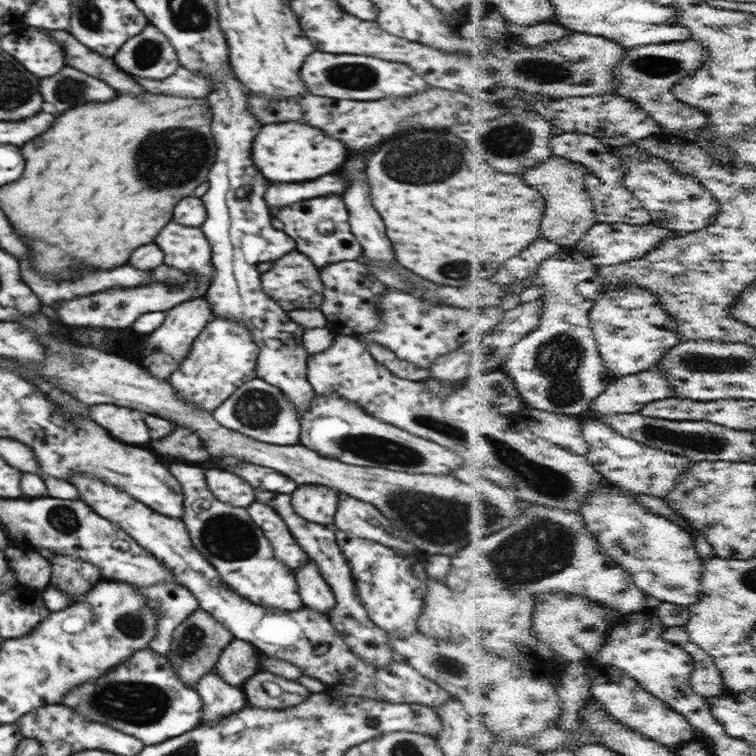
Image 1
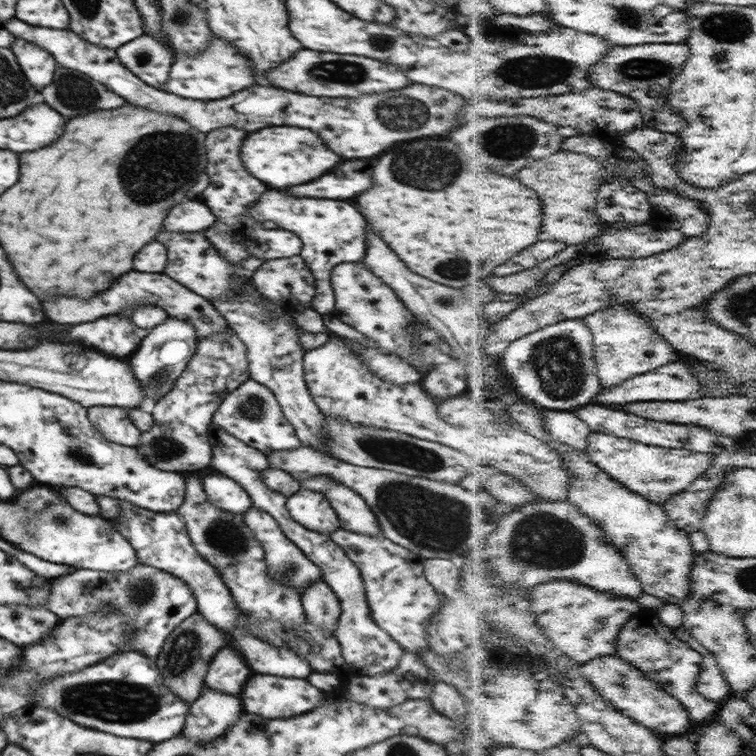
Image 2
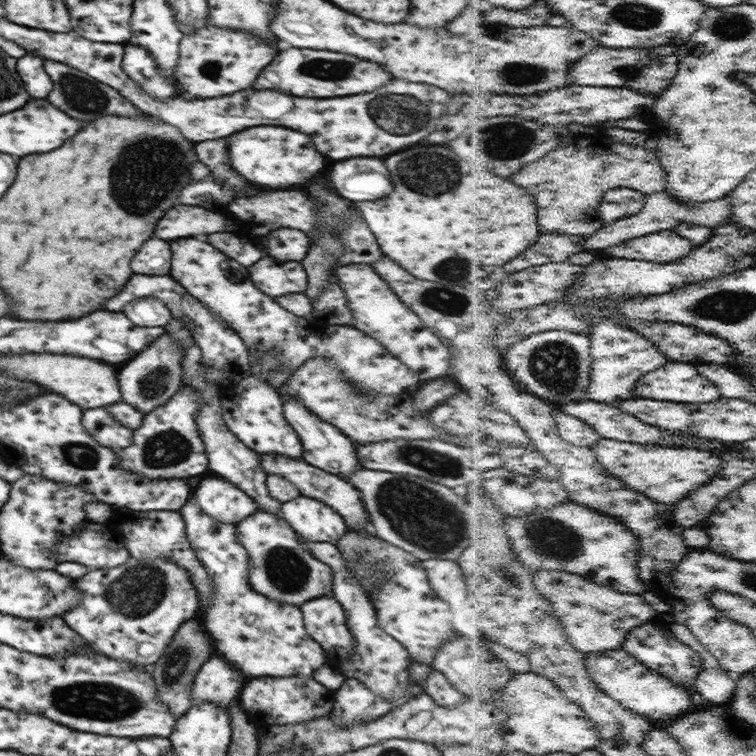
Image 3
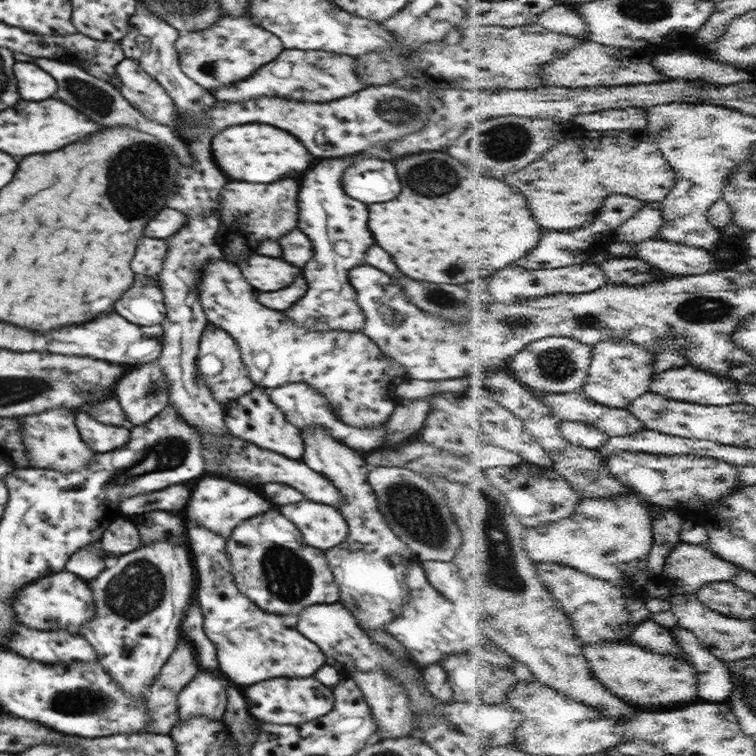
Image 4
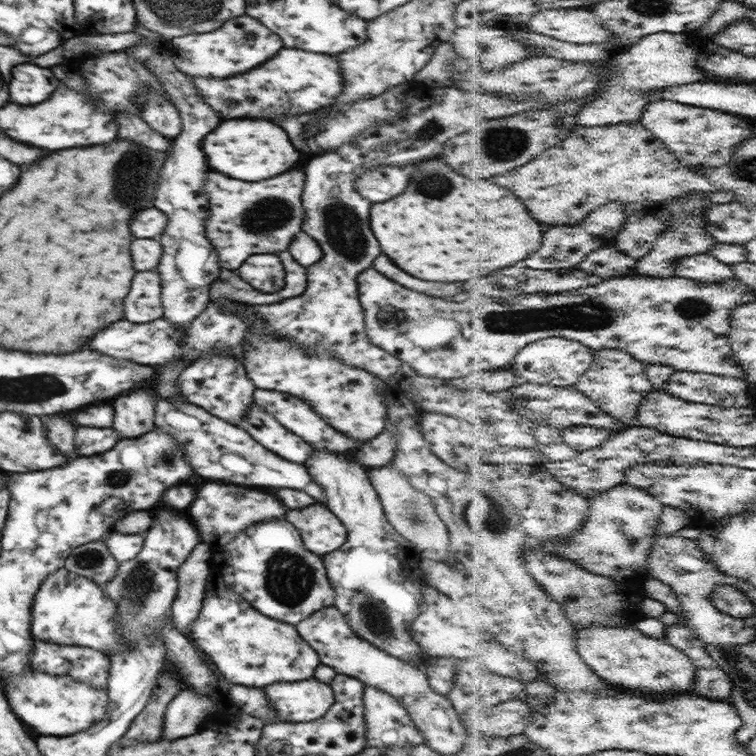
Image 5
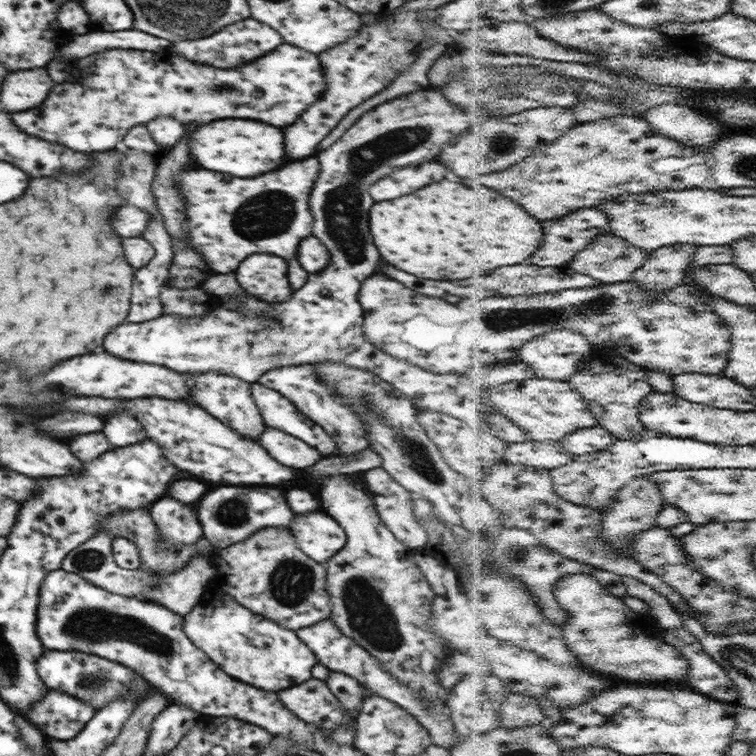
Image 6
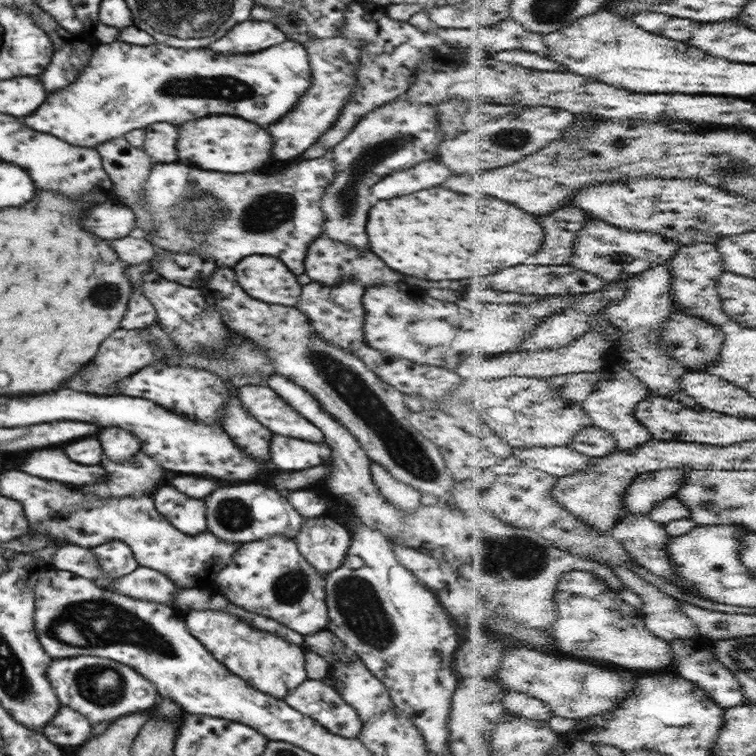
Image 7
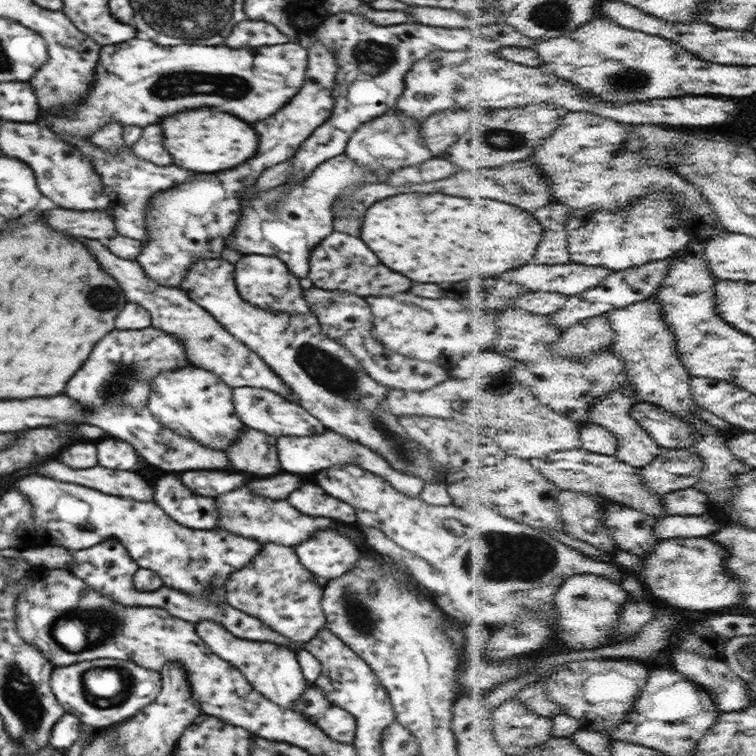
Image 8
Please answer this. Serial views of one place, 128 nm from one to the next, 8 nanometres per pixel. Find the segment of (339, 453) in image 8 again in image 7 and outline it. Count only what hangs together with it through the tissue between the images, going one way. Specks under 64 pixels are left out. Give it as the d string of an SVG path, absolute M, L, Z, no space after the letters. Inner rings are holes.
M274 436L270 442L272 462L280 470L304 470L330 462L328 444L312 444L288 436ZM371 460L370 473L384 500L407 513L413 513L420 503L421 492L396 480L386 468Z

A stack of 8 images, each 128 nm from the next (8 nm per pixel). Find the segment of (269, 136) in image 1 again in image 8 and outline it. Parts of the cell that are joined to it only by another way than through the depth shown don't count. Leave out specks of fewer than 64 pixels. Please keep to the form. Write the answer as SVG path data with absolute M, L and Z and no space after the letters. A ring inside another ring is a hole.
M214 108L176 112L174 116L168 116L164 122L158 121L157 124L164 132L164 144L174 158L174 164L192 172L220 172L238 166L252 158L258 148L258 134L254 128L250 128L250 124Z

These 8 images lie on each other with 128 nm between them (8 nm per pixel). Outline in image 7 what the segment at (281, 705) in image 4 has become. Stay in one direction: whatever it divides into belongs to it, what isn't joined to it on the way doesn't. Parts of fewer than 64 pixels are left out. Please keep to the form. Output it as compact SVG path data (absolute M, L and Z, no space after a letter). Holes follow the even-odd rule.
M307 679L299 688L291 691L284 702L337 736L358 737L363 727L356 710L325 680Z

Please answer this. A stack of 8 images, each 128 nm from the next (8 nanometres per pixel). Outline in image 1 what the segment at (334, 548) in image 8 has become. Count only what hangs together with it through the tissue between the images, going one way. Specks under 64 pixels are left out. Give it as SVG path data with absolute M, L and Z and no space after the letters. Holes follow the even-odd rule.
M302 484L291 492L291 505L303 519L332 526L338 508L337 494L338 491L322 484Z

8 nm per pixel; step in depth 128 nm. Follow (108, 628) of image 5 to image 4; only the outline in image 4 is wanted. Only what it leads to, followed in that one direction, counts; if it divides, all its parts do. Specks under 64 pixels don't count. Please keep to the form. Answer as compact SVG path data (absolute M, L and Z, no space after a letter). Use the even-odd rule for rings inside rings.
M60 571L23 586L11 602L11 609L24 626L34 630L65 630L81 634L83 624L96 616L92 589L84 579L70 571Z

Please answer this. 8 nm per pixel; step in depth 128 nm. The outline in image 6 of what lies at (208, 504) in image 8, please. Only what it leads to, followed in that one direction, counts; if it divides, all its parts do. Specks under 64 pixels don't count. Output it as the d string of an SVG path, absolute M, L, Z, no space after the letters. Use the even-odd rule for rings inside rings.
M164 496L149 510L165 547L194 544L204 536L197 512L188 504Z

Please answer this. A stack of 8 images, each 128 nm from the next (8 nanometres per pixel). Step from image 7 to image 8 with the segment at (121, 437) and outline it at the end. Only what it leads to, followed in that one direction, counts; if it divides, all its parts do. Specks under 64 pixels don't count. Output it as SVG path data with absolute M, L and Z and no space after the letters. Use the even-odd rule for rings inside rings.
M106 438L96 448L100 466L108 466L114 470L132 470L138 460L136 450L118 438Z

